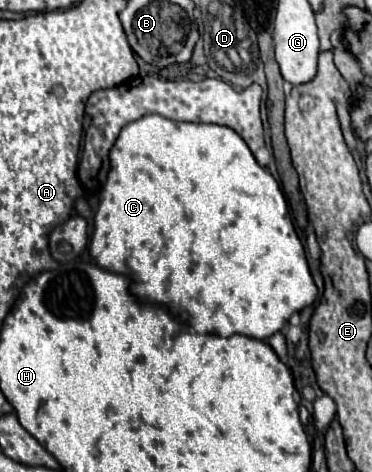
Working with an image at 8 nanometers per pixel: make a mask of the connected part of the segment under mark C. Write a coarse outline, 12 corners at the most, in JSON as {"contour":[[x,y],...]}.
{"contour":[[142,116],[96,264],[194,332],[266,340],[316,284],[238,132]]}

